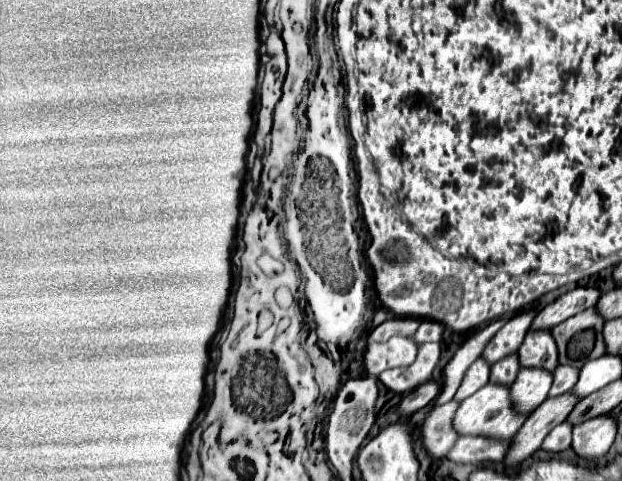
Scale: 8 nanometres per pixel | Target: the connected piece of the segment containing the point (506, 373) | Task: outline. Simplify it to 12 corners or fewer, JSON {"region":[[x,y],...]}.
{"region":[[517,354],[491,366],[489,382],[511,386],[519,372]]}

